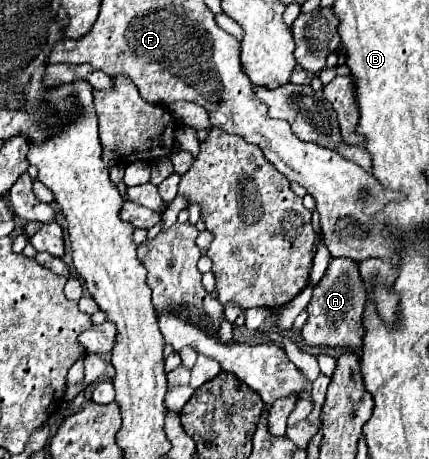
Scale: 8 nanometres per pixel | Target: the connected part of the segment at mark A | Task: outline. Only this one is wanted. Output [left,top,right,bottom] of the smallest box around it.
[302,258,368,348]

